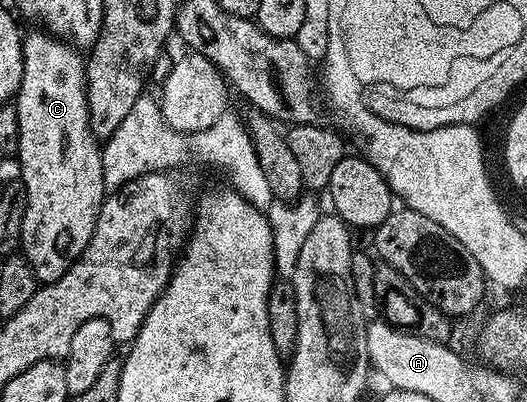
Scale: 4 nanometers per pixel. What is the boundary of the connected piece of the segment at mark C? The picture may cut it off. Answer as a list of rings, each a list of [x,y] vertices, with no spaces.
[[[34,29],[22,40],[22,80],[16,96],[20,117],[20,145],[16,162],[22,170],[20,181],[26,190],[26,212],[22,222],[21,254],[30,263],[39,284],[55,283],[84,253],[94,232],[96,217],[108,192],[101,165],[102,147],[90,132],[88,101],[86,100],[86,64],[83,56],[71,44]]]

